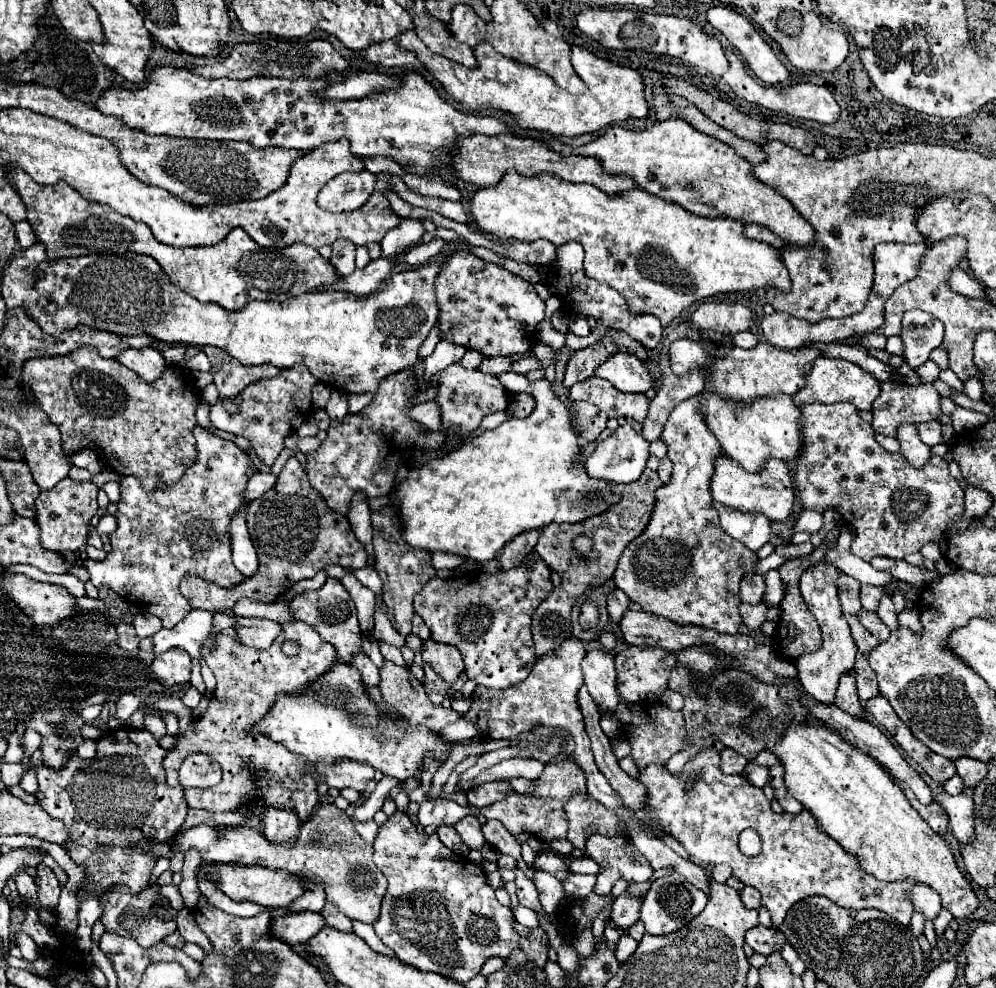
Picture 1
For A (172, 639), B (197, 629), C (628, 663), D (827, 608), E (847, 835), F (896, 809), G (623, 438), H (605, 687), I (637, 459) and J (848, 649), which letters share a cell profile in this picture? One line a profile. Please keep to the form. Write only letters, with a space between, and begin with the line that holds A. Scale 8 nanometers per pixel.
A B
C
D J
E F
G I
H

